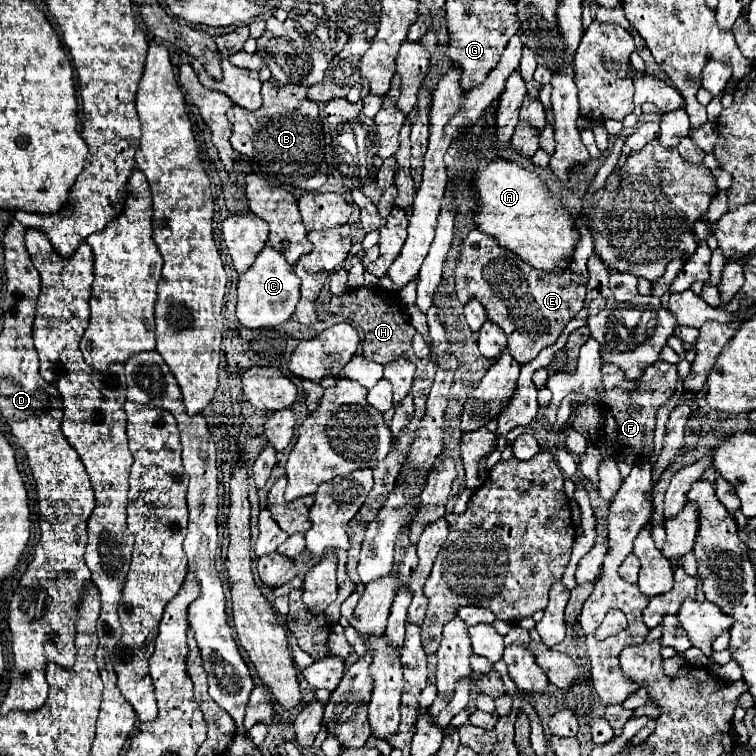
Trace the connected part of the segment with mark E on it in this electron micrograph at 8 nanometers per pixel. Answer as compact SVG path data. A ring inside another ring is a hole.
M471 230L469 236L463 240L461 244L461 260L455 268L455 292L461 304L467 304L469 300L479 300L483 304L483 308L487 310L489 320L493 320L495 324L499 324L507 338L509 338L509 352L511 356L519 362L519 364L527 364L531 362L543 348L551 346L557 342L557 338L561 336L563 328L567 326L567 322L583 308L585 302L585 280L581 284L573 282L573 272L571 270L561 270L557 274L547 274L543 270L537 270L533 266L529 266L525 260L521 260L517 254L513 254L507 248L501 248L499 242L489 236L483 234L479 230Z

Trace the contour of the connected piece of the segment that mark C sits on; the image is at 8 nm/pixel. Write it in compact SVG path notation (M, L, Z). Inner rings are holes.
M265 246L237 284L237 318L245 328L271 328L287 322L299 302L299 278L281 252Z

